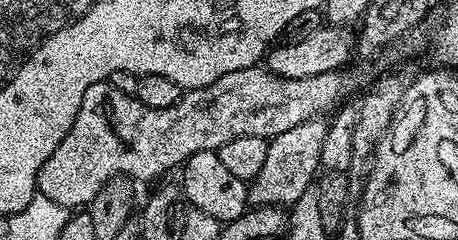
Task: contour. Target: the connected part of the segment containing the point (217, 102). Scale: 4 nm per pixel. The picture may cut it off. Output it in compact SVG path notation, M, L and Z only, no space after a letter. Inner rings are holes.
M256 66L254 68L246 68L245 70L233 70L229 74L225 74L225 78L217 78L217 82L213 82L209 86L201 86L200 88L193 88L187 91L184 91L182 95L180 95L179 101L175 103L173 106L169 106L168 108L150 108L149 106L145 106L142 104L135 95L130 96L129 94L121 94L121 90L117 90L113 85L109 84L108 82L104 82L101 84L94 84L93 86L89 86L89 90L85 90L85 98L81 98L81 110L77 110L77 118L73 118L73 126L69 130L69 134L65 134L65 138L61 142L61 146L57 146L57 150L53 150L53 154L50 156L49 159L41 166L41 170L39 171L39 182L37 185L37 192L38 195L44 196L45 198L49 198L53 202L57 202L61 206L65 206L68 210L79 210L82 209L84 206L87 206L91 203L91 200L94 198L98 191L101 190L106 183L110 182L115 176L127 176L130 177L132 181L140 182L139 180L155 180L158 181L160 178L158 176L163 176L166 174L170 168L178 169L180 166L187 163L187 159L191 157L193 154L197 154L198 152L214 152L219 149L221 146L225 146L225 142L233 142L233 138L241 138L242 136L256 136L257 138L265 138L266 140L271 140L272 137L275 137L279 134L284 134L285 130L290 130L293 126L300 126L306 120L311 120L315 117L326 117L328 114L334 113L336 109L340 107L348 99L347 96L350 94L351 91L354 90L355 84L353 81L350 80L349 77L346 76L346 71L343 70L336 70L334 72L326 72L325 74L313 74L313 78L281 78L280 76L275 76L273 73L268 72L266 67L263 66Z

